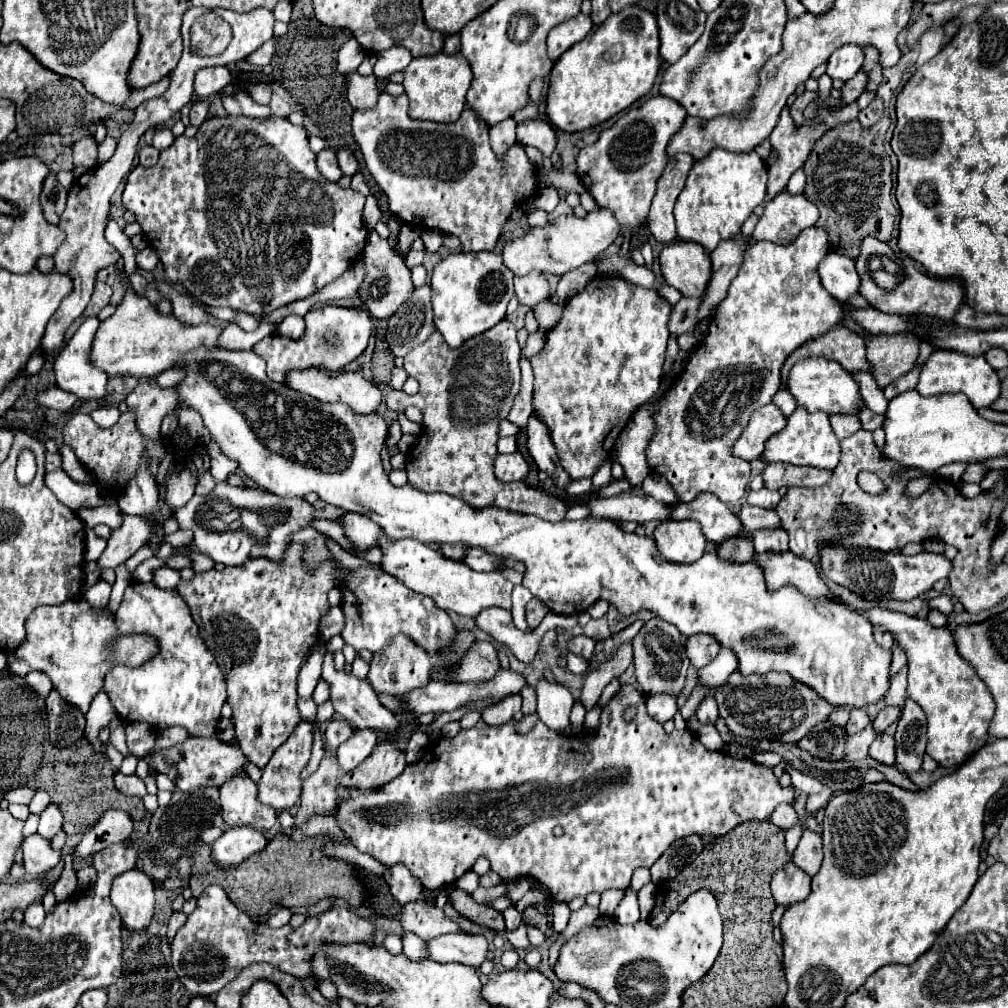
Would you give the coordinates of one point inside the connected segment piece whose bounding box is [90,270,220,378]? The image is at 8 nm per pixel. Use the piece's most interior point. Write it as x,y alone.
137,340

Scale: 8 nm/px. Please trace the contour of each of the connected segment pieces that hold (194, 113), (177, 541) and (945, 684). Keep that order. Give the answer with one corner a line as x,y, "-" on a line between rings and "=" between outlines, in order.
210,98
196,102
196,104
192,106
192,110
190,110
190,124
192,124
192,126
200,126
200,124
206,120
206,114
210,112
210,108
212,108
=
178,530
176,534
170,534
170,536
166,536
164,540
165,542
168,542
168,544
172,544
174,548
176,548
176,546
180,548
184,542
192,540
192,532
188,532
188,530
=
886,608
856,610
856,614
868,618
874,628
882,626
884,630
888,630
892,634
894,642
902,650
906,650
906,656
908,656
908,696
922,706
922,710
926,712
926,718
928,718
928,746
926,746
926,752
940,766
946,766
946,768
954,768
954,766
960,766
962,762
966,762
974,752
978,752
986,744
988,724
994,716
996,706
994,706
994,700
992,700
988,688
976,676
974,668
958,654
958,650
954,646
954,640
952,640
952,632
948,628
934,628
920,616
908,616
908,614
892,612
892,610
886,610

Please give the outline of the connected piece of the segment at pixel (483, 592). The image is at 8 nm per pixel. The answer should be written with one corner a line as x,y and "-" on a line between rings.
412,538
386,540
382,542
382,550
384,550
384,560
382,560
384,572
402,580
410,590
432,598
436,606
440,606
442,610
456,612
468,618
476,616
480,610
490,606
500,606
510,610
512,582
508,582
498,572
474,572
470,566
444,558
440,550
434,550

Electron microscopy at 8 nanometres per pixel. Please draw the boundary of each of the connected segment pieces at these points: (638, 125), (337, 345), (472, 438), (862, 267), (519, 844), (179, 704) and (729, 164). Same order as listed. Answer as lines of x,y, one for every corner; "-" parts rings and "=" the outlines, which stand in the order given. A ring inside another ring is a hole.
652,96
640,108
624,112
610,128
602,130
592,146
584,146
576,158
578,176
600,208
614,214
620,228
642,226
656,192
656,182
668,162
666,148
682,128
686,110
666,96
=
334,304
312,308
304,316
304,320
306,320
306,332
302,338
292,340
286,336
270,334
252,348
256,354
260,354
260,358
266,360
266,372
272,382
286,384
288,372
292,370
308,370
308,368
318,368
324,372
344,370
366,350
374,326
368,310
334,306
=
502,320
492,330
486,330
484,334
470,338
460,348
450,348
442,334
434,330
428,340
414,348
404,358
404,368
410,376
414,376
420,382
420,390
414,396
408,396
404,392
390,392
386,396
386,404
390,410
403,412
409,406
416,406
422,410
422,434
418,444
412,452
408,452
406,458
406,472
408,472
408,484
422,490
422,492
446,492
452,496
458,496
466,500
474,508
484,506
498,506
522,514
534,514
548,522
560,522
566,516
568,506
558,500
552,494
544,494
536,488
530,488
524,482
500,482
494,478
494,458
498,456
496,442
498,442
498,428
500,420
508,416
508,410
512,408
512,402
516,398
516,392
520,392
520,346
516,340
516,328
512,322
=
864,238
862,240
862,246
860,246
860,256
856,258
856,270
860,274
860,294
868,300
868,304
880,312
886,312
886,314
902,314
902,316
920,316
920,318
932,318
932,320
938,320
942,324
952,324
954,318
956,318
956,312
958,308
964,304
964,290
962,290
962,284
954,278
936,278
936,276
930,276
928,272
920,270
914,260
910,260
908,256
902,256
902,254
896,254
890,250
888,244
884,242
878,242
876,238
-
872,256
886,256
890,260
894,260
898,266
900,266
900,276
894,276
896,282
892,288
882,288
874,282
870,270
868,270
868,262
=
628,688
628,690
622,692
620,700
610,700
602,708
600,726
598,726
598,730
594,730
594,734
588,740
586,740
586,734
578,734
578,736
556,734
554,730
546,728
540,720
534,724
534,728
526,736
516,734
516,722
514,720
510,720
508,724
498,726
498,728
492,728
484,720
480,720
474,728
460,730
454,738
444,738
442,736
436,742
436,746
432,746
432,750
428,746
418,762
406,764
404,772
400,776
396,776
392,782
384,784
382,788
360,790
360,788
340,786
340,802
338,802
338,810
334,814
334,818
336,818
336,824
348,834
350,842
360,852
370,854
372,858
376,858
384,866
404,864
422,882
422,886
428,888
428,890
438,890
444,884
456,882
464,872
468,872
474,866
478,856
486,856
492,864
492,870
502,880
508,882
508,880
516,880
520,876
536,878
540,884
544,884
548,888
550,896
556,902
570,902
572,898
588,896
590,892
602,894
604,890
610,890
610,888
626,890
630,886
630,876
632,876
634,868
638,868
638,866
650,868
674,840
690,836
690,834
724,836
732,828
736,828
738,824
752,822
752,820
768,820
778,804
794,804
794,798
796,798
796,790
792,786
786,786
786,788
780,786
778,778
772,772
772,766
756,764
752,758
734,760
734,758
730,758
722,752
706,750
698,742
696,734
690,728
686,728
686,730
676,728
672,734
666,734
662,724
658,724
656,720
652,720
646,714
644,694
636,692
636,688
-
630,710
634,712
634,716
630,720
626,720
626,712
630,712
-
556,826
564,828
562,836
552,834
552,830
=
130,582
114,618
120,634
148,634
160,646
156,658
150,658
144,666
110,666
104,676
104,692
116,712
126,722
146,722
156,730
180,726
192,738
216,736
220,710
226,702
224,674
200,638
198,624
178,590
162,590
152,582
=
714,148
706,158
694,162
674,206
680,240
696,242
712,252
720,240
736,236
754,208
764,202
766,178
768,168
754,150
736,154

